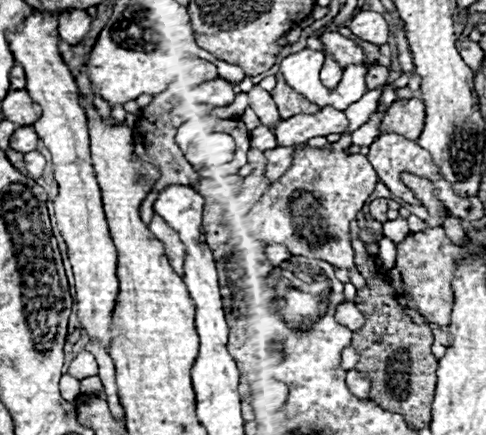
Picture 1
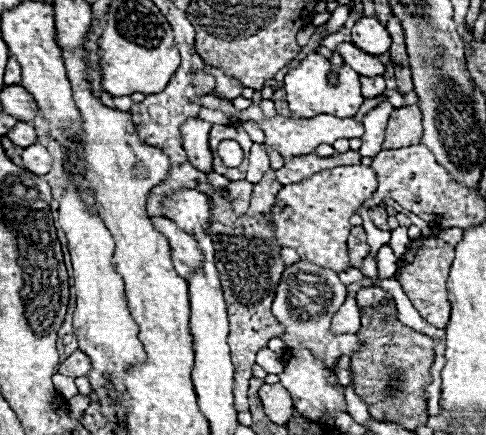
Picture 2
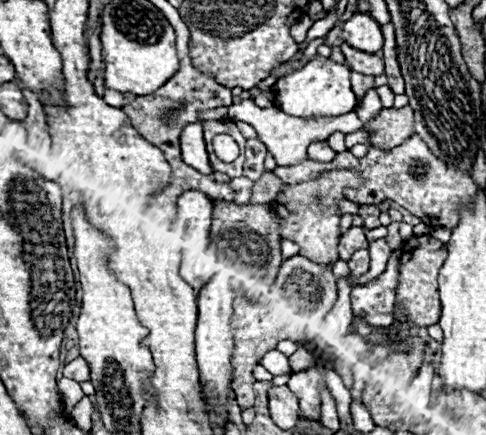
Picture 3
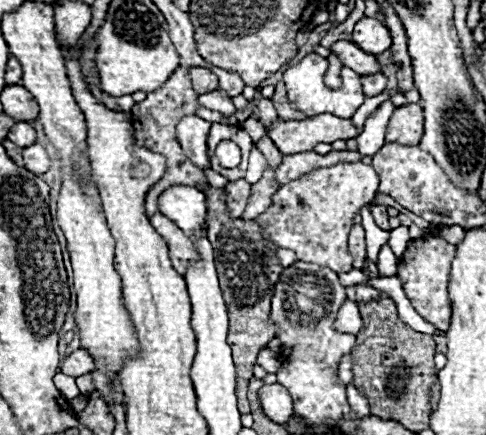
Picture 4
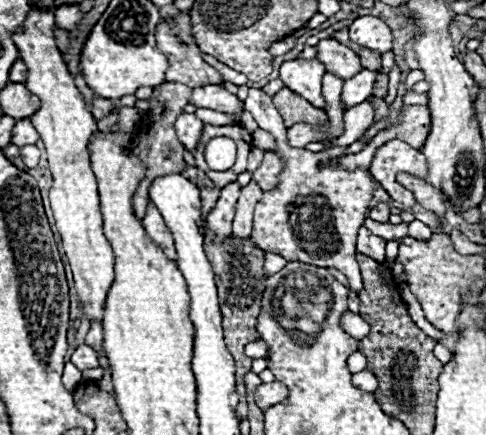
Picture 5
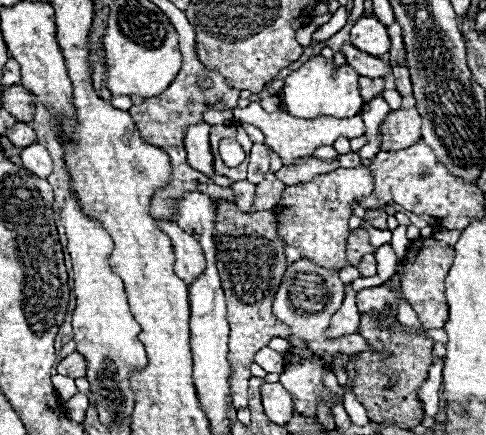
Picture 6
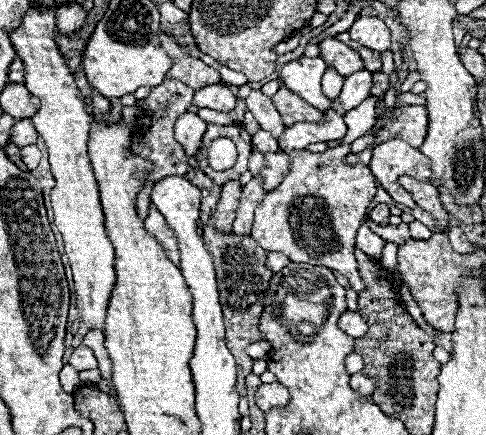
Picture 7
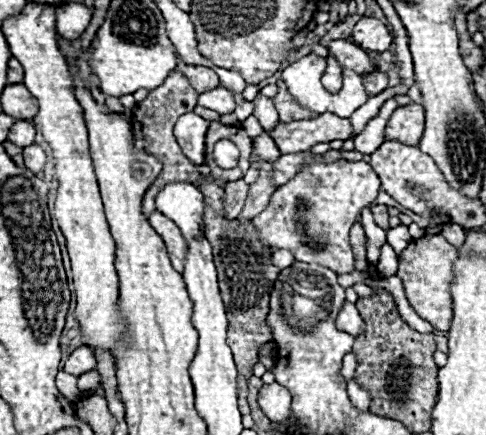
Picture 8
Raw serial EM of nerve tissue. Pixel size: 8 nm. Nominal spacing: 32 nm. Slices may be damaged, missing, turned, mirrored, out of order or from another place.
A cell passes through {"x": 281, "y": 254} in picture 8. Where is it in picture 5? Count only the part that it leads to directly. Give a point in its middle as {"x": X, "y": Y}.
{"x": 274, "y": 263}

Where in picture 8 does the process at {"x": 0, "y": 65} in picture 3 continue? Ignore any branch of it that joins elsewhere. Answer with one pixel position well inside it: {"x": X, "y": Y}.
{"x": 15, "y": 70}

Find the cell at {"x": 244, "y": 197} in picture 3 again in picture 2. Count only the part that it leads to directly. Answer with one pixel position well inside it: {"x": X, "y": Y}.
{"x": 240, "y": 192}

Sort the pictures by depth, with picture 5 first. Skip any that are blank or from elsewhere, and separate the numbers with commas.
5, 7, 1, 8, 4, 2, 6, 3

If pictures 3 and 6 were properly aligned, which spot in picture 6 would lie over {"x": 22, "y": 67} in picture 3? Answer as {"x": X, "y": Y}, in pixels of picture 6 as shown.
{"x": 28, "y": 71}

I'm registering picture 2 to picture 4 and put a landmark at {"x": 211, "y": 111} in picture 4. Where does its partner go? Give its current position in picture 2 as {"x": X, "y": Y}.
{"x": 211, "y": 111}

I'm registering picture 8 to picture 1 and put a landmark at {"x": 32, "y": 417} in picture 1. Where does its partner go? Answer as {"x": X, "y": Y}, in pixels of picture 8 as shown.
{"x": 30, "y": 411}

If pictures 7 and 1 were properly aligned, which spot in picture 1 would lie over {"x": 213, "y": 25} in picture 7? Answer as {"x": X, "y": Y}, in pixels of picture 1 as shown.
{"x": 211, "y": 19}

